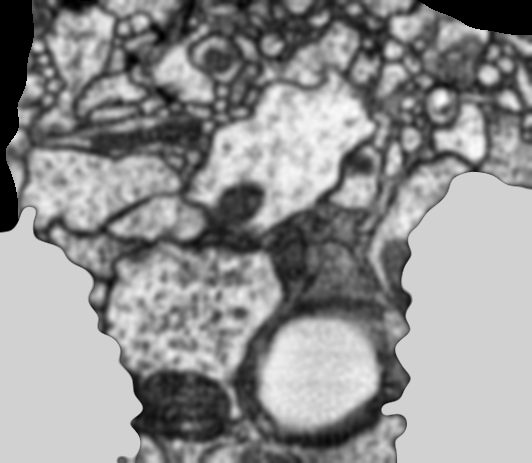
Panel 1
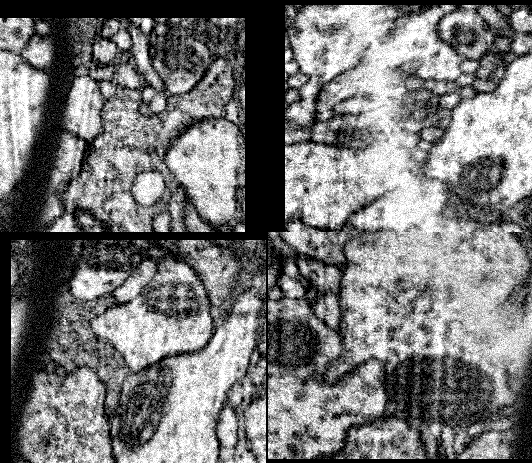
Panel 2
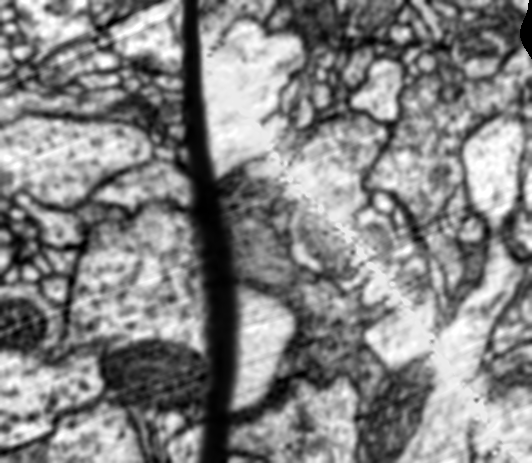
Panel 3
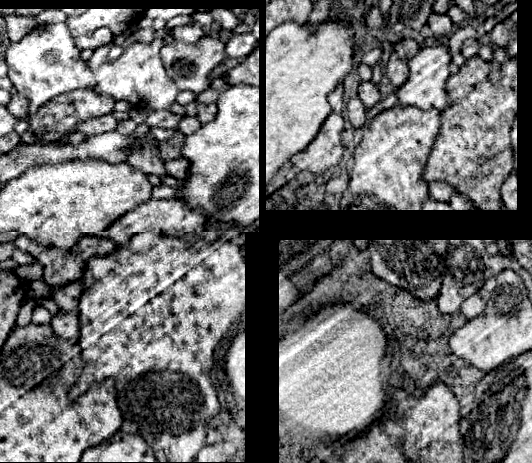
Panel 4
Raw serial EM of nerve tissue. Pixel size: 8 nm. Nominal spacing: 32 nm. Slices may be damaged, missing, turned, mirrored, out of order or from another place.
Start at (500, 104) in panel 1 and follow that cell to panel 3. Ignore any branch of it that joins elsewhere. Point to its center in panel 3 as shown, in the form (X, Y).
(428, 62)

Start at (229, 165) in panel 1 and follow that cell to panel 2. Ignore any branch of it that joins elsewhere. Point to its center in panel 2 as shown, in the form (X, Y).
(524, 135)

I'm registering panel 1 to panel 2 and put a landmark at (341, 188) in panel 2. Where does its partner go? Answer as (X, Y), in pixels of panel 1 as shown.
(103, 195)

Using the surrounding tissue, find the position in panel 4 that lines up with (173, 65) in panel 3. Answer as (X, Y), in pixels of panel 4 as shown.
(166, 102)

